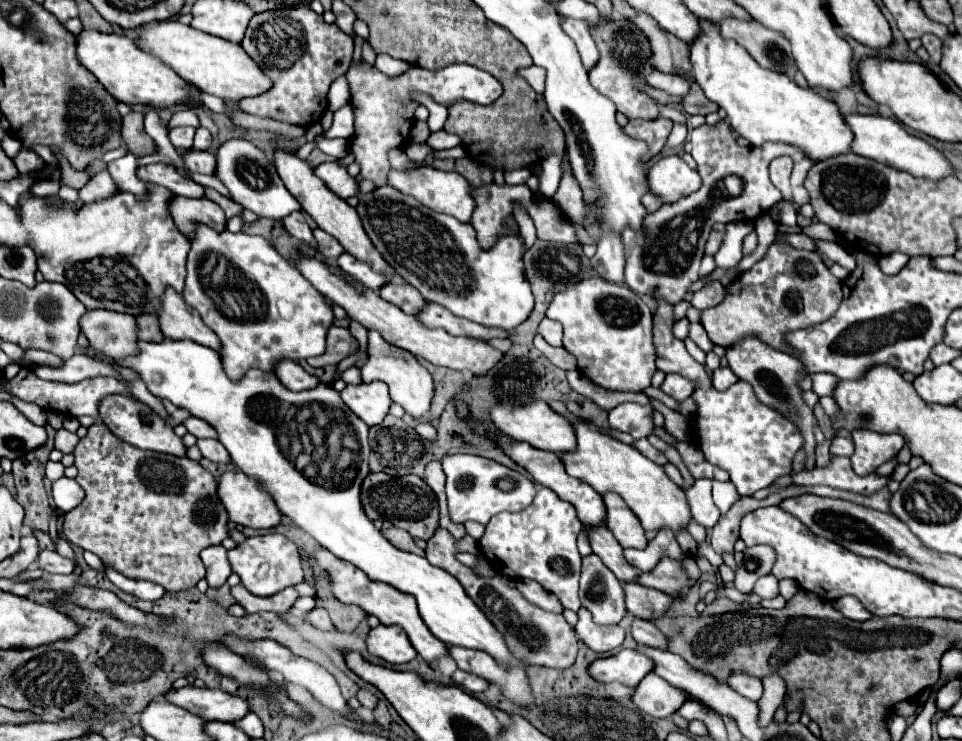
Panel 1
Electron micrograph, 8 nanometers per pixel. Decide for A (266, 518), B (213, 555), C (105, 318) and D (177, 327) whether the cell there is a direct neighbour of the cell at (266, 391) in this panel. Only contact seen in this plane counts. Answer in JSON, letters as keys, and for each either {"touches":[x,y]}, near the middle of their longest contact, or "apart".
{"A":{"touches":[260,488]},"B":"apart","C":{"touches":[132,355]},"D":{"touches":[194,342]}}

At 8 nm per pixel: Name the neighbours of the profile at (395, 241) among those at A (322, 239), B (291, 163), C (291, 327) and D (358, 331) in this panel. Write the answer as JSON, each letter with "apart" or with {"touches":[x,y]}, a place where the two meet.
{"A":"apart","B":{"touches":[373,244]},"C":"apart","D":"apart"}

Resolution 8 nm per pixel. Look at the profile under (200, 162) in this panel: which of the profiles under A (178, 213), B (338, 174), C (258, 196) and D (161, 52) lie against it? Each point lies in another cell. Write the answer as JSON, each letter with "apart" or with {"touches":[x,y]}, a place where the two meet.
{"A":"apart","B":"apart","C":{"touches":[215,164]},"D":"apart"}

